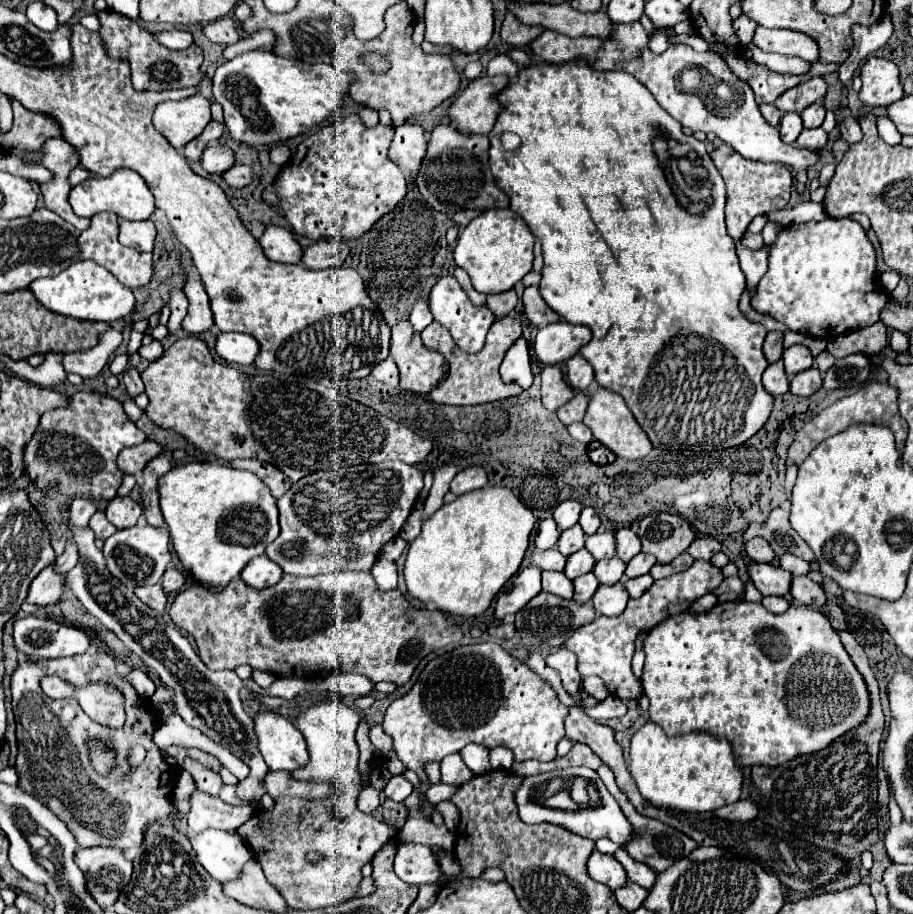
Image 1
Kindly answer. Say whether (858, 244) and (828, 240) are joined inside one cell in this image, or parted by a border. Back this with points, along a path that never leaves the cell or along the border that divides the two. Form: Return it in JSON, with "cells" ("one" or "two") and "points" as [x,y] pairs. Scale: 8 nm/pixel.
{"cells":"one","points":[[843,244]]}

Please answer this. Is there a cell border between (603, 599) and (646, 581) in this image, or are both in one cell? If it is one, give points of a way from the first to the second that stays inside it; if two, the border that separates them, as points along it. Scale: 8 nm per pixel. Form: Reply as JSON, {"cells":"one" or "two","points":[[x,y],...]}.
{"cells":"two","points":[[623,580],[623,585],[626,589],[626,592],[628,592],[629,594],[629,599]]}

